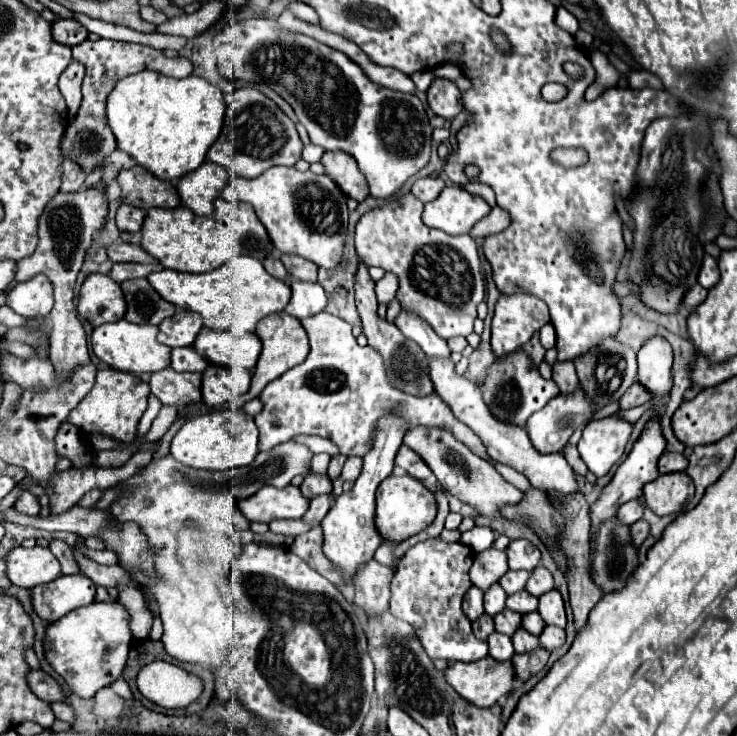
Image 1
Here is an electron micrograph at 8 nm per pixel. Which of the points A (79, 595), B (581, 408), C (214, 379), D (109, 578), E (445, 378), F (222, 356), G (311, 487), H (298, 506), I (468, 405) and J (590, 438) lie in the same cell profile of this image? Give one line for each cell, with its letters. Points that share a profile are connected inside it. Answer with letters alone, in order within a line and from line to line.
A
B
C
D
E I
F
G
H
J

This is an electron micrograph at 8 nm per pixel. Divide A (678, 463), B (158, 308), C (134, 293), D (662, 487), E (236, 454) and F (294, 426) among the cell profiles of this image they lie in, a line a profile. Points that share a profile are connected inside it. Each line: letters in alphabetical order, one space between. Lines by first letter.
A
B C
D
E
F

